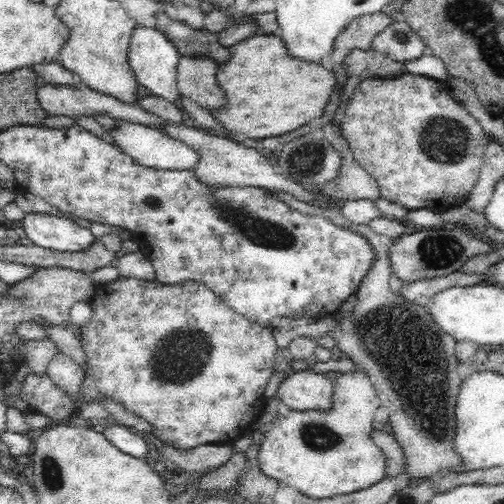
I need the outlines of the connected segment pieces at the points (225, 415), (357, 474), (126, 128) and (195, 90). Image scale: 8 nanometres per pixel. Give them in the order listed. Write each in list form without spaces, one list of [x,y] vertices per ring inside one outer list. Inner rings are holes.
[[[118,277],[109,283],[100,283],[95,286],[96,294],[92,301],[91,307],[94,310],[92,322],[88,326],[81,329],[81,347],[85,352],[86,359],[86,375],[81,381],[81,388],[73,396],[68,396],[63,389],[58,388],[54,381],[48,375],[26,374],[24,380],[24,388],[20,392],[22,396],[22,406],[25,411],[44,414],[48,418],[52,418],[53,422],[62,420],[62,418],[70,418],[80,410],[84,402],[90,400],[99,400],[103,396],[112,399],[114,403],[121,405],[136,416],[144,419],[152,425],[153,435],[165,446],[171,446],[181,451],[188,451],[202,445],[232,445],[236,440],[245,436],[251,428],[251,425],[258,419],[259,415],[264,411],[267,404],[267,398],[264,396],[266,384],[270,380],[270,376],[275,373],[275,358],[278,345],[273,337],[270,327],[262,327],[259,324],[252,323],[248,317],[240,316],[234,312],[227,304],[224,304],[213,290],[210,290],[204,283],[198,282],[182,282],[176,284],[162,284],[159,282],[142,280],[139,278]]]
[[[357,370],[340,374],[333,384],[332,406],[327,411],[290,410],[286,416],[274,417],[259,444],[260,470],[313,499],[370,488],[385,477],[384,455],[371,435],[374,413],[380,406],[380,397],[366,373]]]
[[[120,121],[118,128],[109,131],[114,144],[117,148],[131,158],[134,163],[156,170],[180,170],[196,168],[200,164],[200,156],[194,149],[186,144],[171,138],[159,129],[149,127],[148,125],[132,124],[128,121]]]
[[[183,56],[177,66],[180,94],[194,100],[209,112],[222,111],[219,107],[226,101],[223,91],[217,85],[217,66],[216,59],[210,56]]]

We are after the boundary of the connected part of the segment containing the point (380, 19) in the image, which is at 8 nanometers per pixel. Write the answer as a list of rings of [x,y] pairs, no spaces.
[[[387,11],[352,19],[352,22],[336,37],[332,54],[321,60],[321,65],[326,67],[326,71],[330,71],[335,76],[336,83],[345,85],[347,81],[342,65],[344,56],[354,48],[370,49],[374,37],[390,26],[393,19],[395,18]]]

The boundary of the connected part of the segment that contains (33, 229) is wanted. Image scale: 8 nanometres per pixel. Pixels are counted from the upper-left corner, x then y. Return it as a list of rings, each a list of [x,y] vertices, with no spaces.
[[[25,214],[17,228],[21,228],[34,245],[58,252],[83,251],[96,239],[88,228],[48,214]]]

